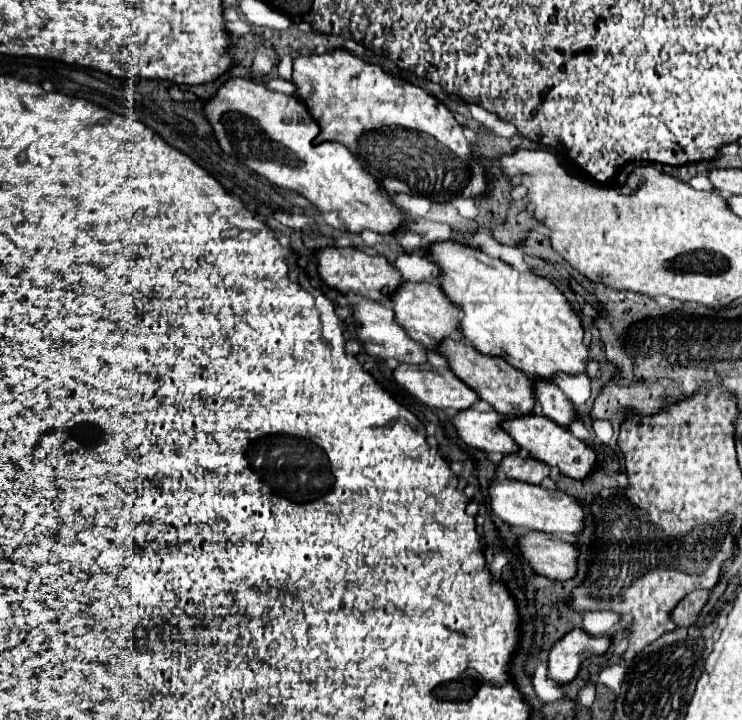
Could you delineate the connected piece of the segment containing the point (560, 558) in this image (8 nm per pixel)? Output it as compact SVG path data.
M527 531L517 539L519 555L549 579L565 581L575 575L577 547L573 539L559 539L541 531Z

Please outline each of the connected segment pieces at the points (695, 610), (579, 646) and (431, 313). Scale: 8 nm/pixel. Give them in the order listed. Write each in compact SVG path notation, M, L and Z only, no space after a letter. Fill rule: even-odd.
M703 589L703 591L693 591L689 593L683 601L677 603L677 607L671 611L671 621L677 625L677 627L683 627L683 625L695 625L703 607L707 605L711 597L711 589Z
M573 629L551 647L547 657L547 679L569 683L587 657L601 655L607 647L607 637L591 637L583 629Z
M403 281L391 295L393 301L393 313L395 321L407 331L411 339L421 343L425 349L435 349L435 345L445 339L445 337L461 337L459 335L459 307L447 301L443 291L439 289L437 283L413 283L413 281Z

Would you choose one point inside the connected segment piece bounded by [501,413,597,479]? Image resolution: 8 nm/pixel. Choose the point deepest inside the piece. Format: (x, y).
(539, 436)

